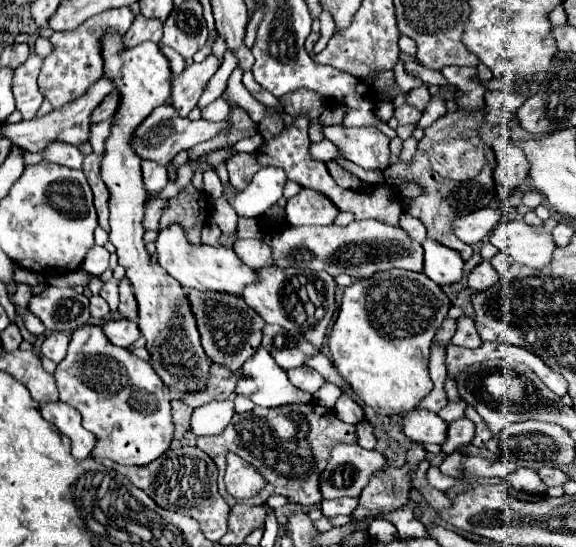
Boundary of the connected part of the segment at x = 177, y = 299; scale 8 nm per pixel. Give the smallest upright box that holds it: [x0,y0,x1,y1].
[100,30,210,398]

